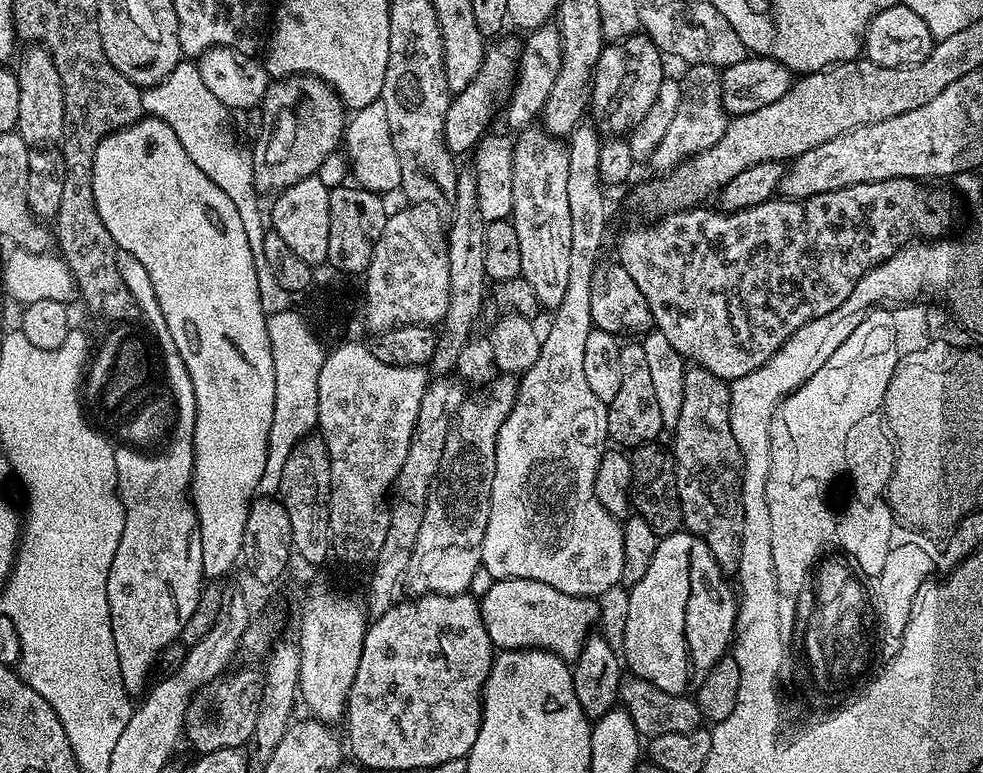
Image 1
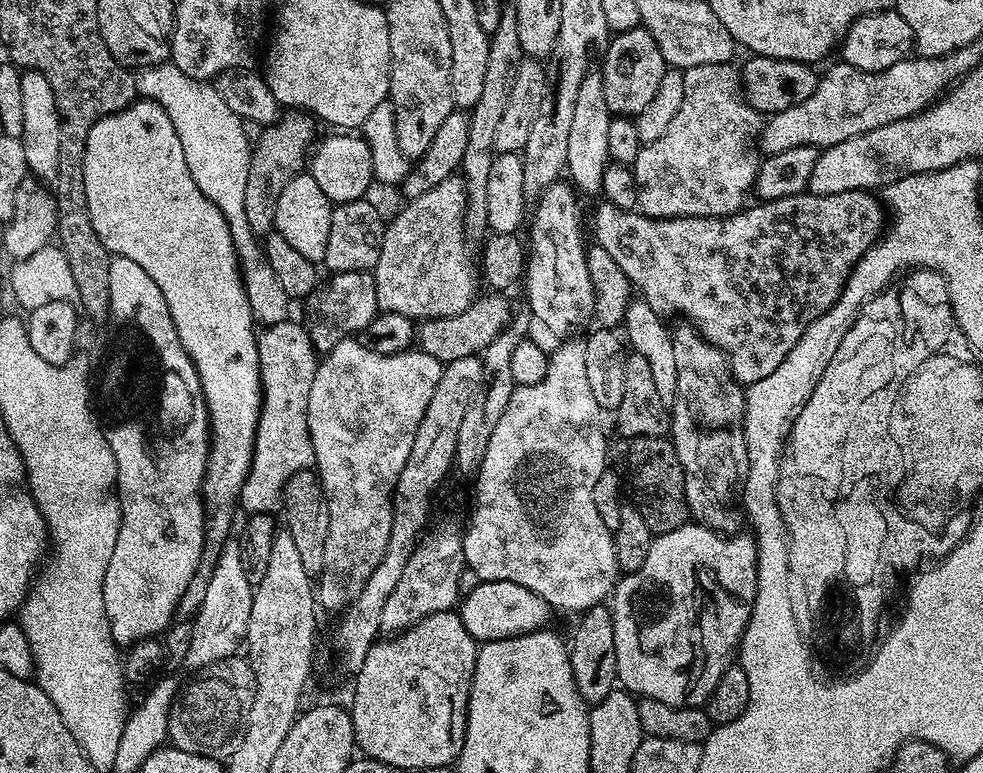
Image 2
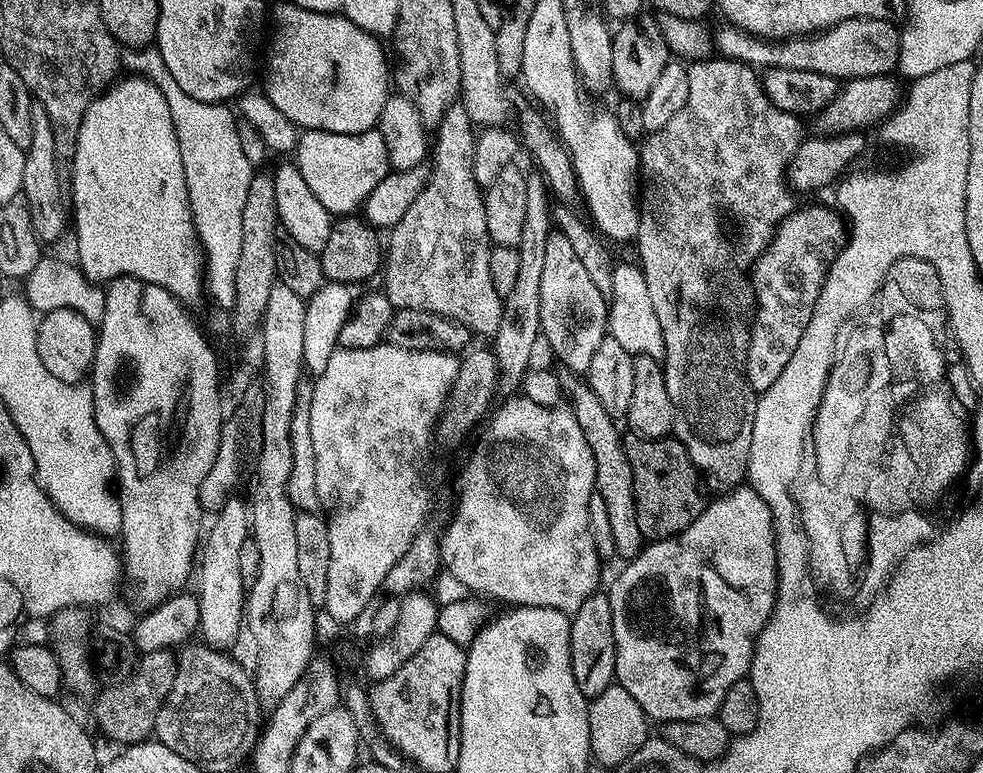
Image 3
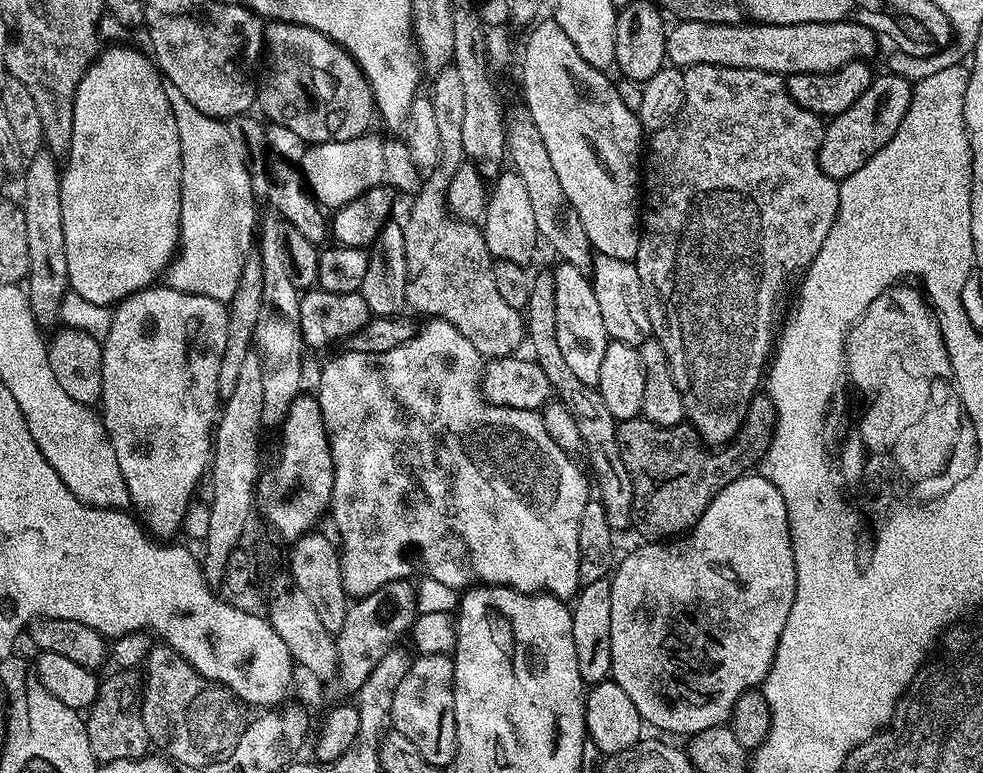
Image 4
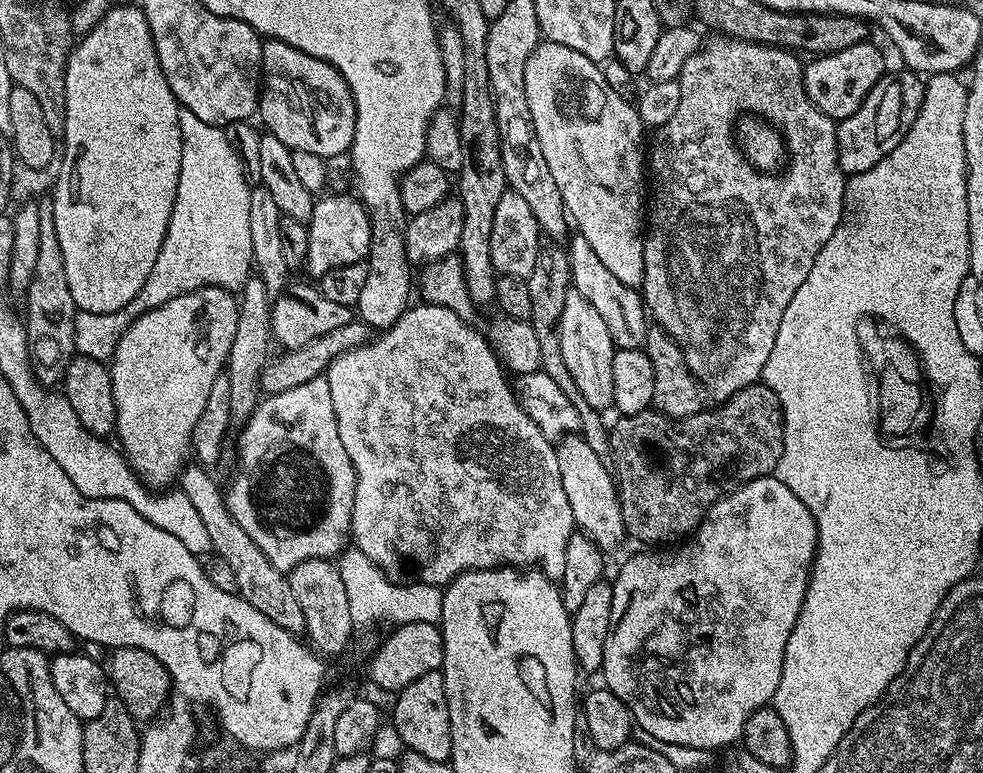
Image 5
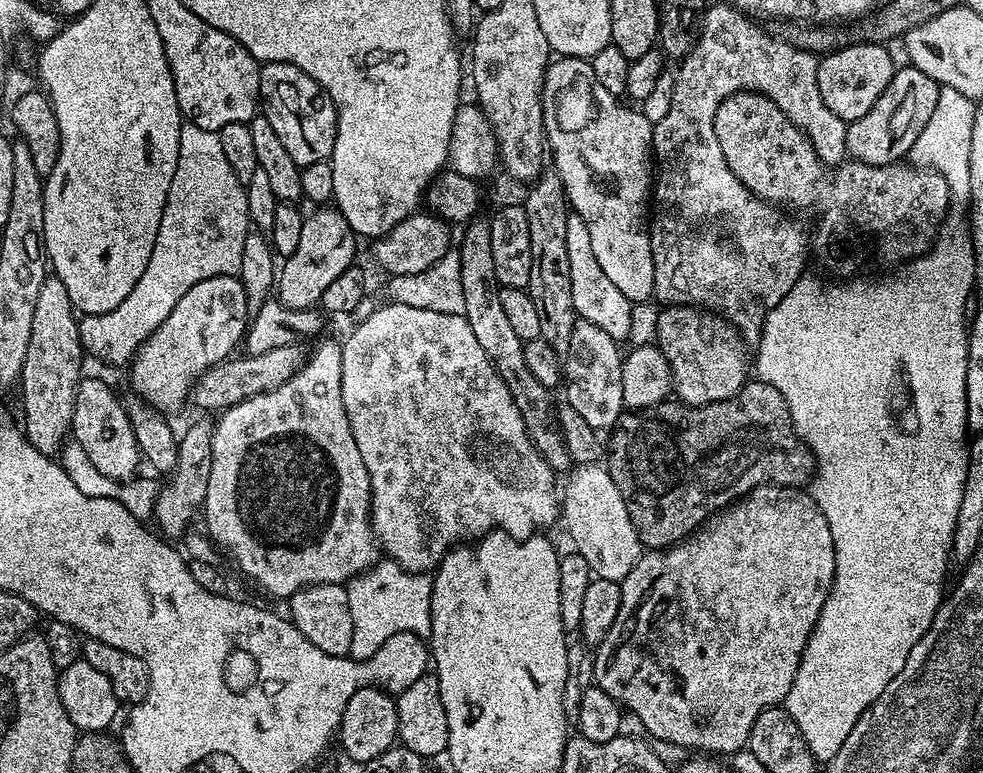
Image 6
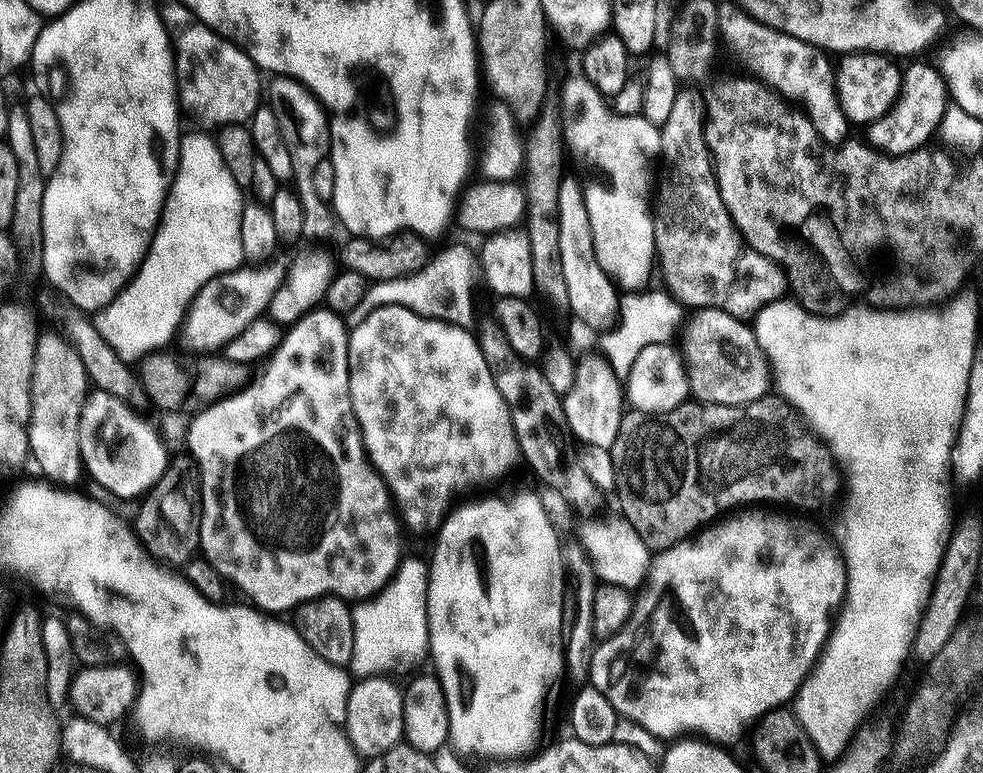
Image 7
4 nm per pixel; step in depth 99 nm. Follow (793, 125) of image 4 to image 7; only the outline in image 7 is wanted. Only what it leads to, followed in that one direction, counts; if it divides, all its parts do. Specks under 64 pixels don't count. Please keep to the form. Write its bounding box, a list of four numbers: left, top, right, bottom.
[654,2,850,318]

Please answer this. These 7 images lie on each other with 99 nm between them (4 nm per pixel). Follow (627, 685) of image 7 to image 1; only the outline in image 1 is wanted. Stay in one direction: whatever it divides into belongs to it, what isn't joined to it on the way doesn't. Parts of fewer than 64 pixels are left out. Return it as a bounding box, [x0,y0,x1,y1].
[622,530,737,696]

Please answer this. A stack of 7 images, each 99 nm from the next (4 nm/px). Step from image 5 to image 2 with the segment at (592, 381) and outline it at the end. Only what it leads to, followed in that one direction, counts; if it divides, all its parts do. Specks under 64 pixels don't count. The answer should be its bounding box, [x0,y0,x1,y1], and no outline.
[526,182,596,338]

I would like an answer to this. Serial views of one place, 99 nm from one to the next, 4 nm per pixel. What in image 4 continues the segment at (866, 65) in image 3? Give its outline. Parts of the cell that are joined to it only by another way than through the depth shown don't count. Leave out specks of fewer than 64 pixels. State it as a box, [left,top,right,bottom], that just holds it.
[665,21,877,75]

